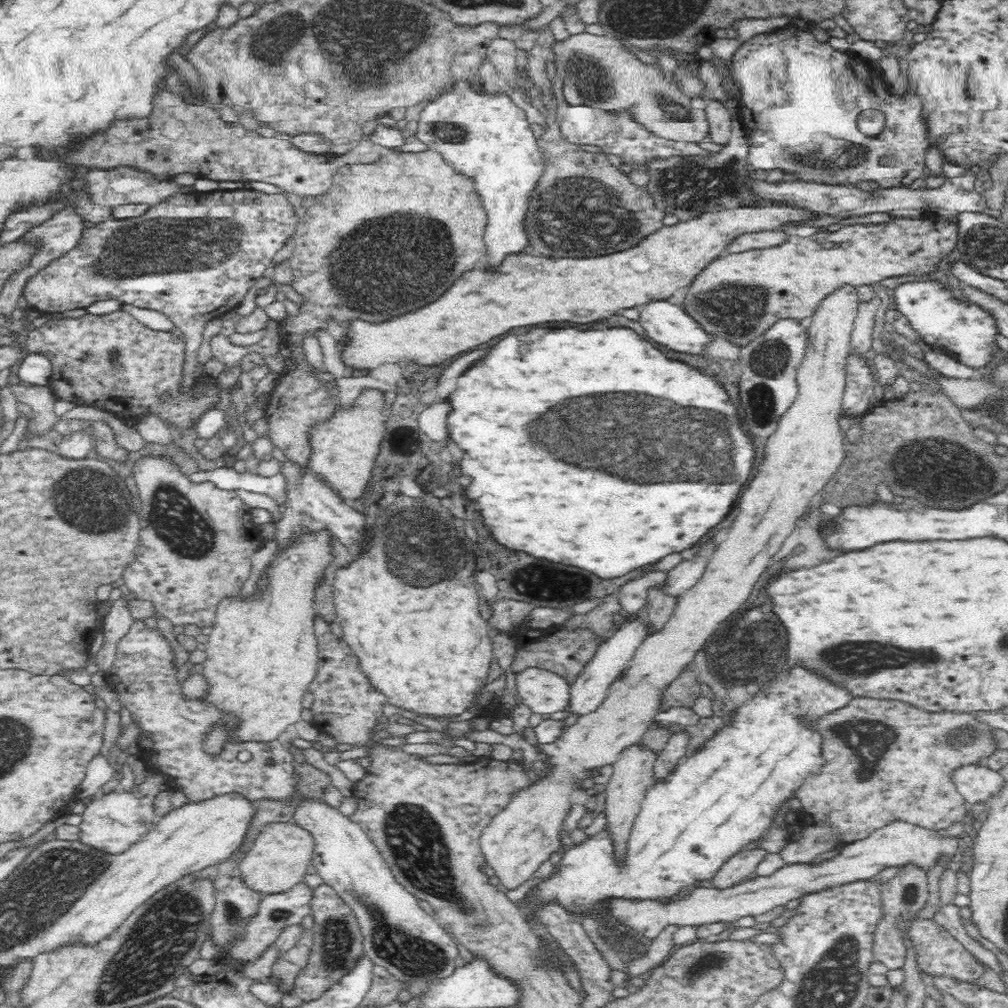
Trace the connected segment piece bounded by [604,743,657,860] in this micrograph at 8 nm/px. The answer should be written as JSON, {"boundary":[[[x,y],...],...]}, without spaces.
{"boundary":[[[637,743],[623,752],[620,752],[619,760],[612,765],[614,772],[605,784],[605,818],[607,820],[607,830],[611,833],[613,844],[616,844],[616,852],[620,852],[620,860],[624,858],[624,844],[630,834],[630,826],[634,822],[636,815],[640,813],[641,803],[644,799],[646,788],[655,779],[655,761],[657,755],[654,751],[642,744]]]}

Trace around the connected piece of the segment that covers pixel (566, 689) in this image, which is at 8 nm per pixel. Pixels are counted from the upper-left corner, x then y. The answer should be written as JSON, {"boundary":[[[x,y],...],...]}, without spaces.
{"boundary":[[[527,668],[515,673],[518,696],[526,706],[538,714],[566,711],[571,699],[571,685],[562,675],[540,669]]]}

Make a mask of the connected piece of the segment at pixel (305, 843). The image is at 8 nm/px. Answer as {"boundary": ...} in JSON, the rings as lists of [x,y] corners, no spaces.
{"boundary":[[[291,822],[266,824],[250,844],[237,868],[242,872],[244,883],[261,894],[278,894],[303,883],[306,870],[315,849],[313,836],[300,825]]]}

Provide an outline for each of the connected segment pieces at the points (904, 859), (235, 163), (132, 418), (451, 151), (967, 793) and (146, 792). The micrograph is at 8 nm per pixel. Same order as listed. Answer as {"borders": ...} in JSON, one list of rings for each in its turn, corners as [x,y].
{"borders":[[[[892,822],[868,836],[852,841],[841,847],[841,851],[830,860],[822,861],[817,865],[796,863],[783,866],[771,876],[760,876],[744,881],[730,888],[716,889],[714,887],[696,887],[680,900],[670,902],[650,900],[618,900],[612,904],[612,914],[621,920],[625,926],[634,928],[640,935],[649,939],[656,938],[669,925],[688,926],[690,924],[730,923],[742,916],[758,916],[768,909],[783,906],[793,899],[800,899],[808,893],[819,893],[832,887],[838,887],[853,881],[877,880],[878,874],[888,868],[897,866],[905,869],[912,865],[917,870],[929,872],[938,862],[936,858],[948,858],[948,867],[953,867],[954,854],[961,851],[960,842],[951,836],[942,836],[921,826],[906,822]]],[[[165,85],[157,88],[160,89],[157,89],[156,94],[152,96],[152,112],[148,117],[112,122],[104,134],[94,134],[90,138],[82,140],[80,144],[76,144],[66,154],[64,162],[72,164],[72,166],[98,169],[113,169],[122,165],[150,173],[152,177],[161,181],[172,181],[173,176],[178,176],[180,173],[190,173],[192,176],[208,178],[208,180],[216,180],[216,182],[242,182],[245,180],[248,182],[268,182],[268,184],[280,186],[280,188],[284,188],[286,193],[292,192],[292,194],[296,194],[308,202],[330,188],[336,166],[370,164],[370,162],[378,160],[380,156],[384,156],[385,148],[366,137],[347,153],[336,158],[328,153],[310,154],[301,151],[289,140],[264,137],[257,134],[254,129],[225,124],[218,115],[218,111],[207,101],[187,104],[182,97],[165,89]]],[[[123,308],[117,310],[116,312],[111,312],[111,314],[84,314],[82,318],[66,318],[66,320],[56,320],[54,322],[44,324],[44,326],[42,326],[42,328],[38,328],[38,330],[28,330],[27,336],[26,350],[29,352],[41,352],[42,354],[47,354],[52,361],[53,371],[50,375],[50,382],[48,382],[48,386],[52,388],[52,392],[56,394],[58,399],[66,402],[76,402],[76,404],[83,402],[102,407],[109,410],[110,412],[113,412],[114,414],[117,414],[124,420],[130,421],[130,424],[132,425],[135,424],[138,418],[151,413],[152,415],[155,415],[162,421],[166,422],[166,424],[173,424],[175,428],[190,429],[195,424],[196,420],[202,416],[202,412],[204,412],[204,410],[212,408],[212,406],[219,401],[219,395],[222,393],[221,389],[218,385],[215,384],[214,380],[209,382],[199,382],[198,380],[195,386],[197,384],[200,384],[200,386],[205,386],[205,393],[201,397],[194,398],[193,390],[188,392],[188,394],[181,394],[181,392],[179,392],[181,390],[180,378],[182,378],[180,372],[182,372],[182,362],[184,362],[184,341],[173,333],[156,331],[147,328],[145,325],[142,325],[138,320],[136,320],[136,318],[132,317],[129,312],[126,312]]],[[[458,80],[452,90],[429,102],[417,121],[418,128],[412,136],[418,137],[428,148],[438,150],[456,172],[474,174],[472,180],[488,212],[486,264],[498,267],[508,254],[526,248],[528,235],[522,228],[522,220],[526,216],[530,190],[542,176],[544,162],[538,150],[539,140],[534,137],[524,110],[506,93],[487,94],[482,88],[476,91],[466,80]]],[[[980,765],[957,768],[952,774],[957,791],[965,802],[974,805],[979,802],[988,804],[1004,788],[1004,778],[999,772]]],[[[156,772],[148,776],[141,785],[134,786],[134,792],[126,792],[119,788],[112,792],[101,792],[95,800],[85,806],[82,822],[79,824],[79,841],[108,854],[120,854],[131,844],[138,842],[154,824],[153,795],[170,790],[166,778],[160,772]]]]}

